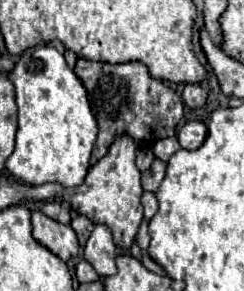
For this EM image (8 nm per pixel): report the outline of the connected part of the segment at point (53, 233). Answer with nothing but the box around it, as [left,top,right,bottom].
[33,212,79,260]

